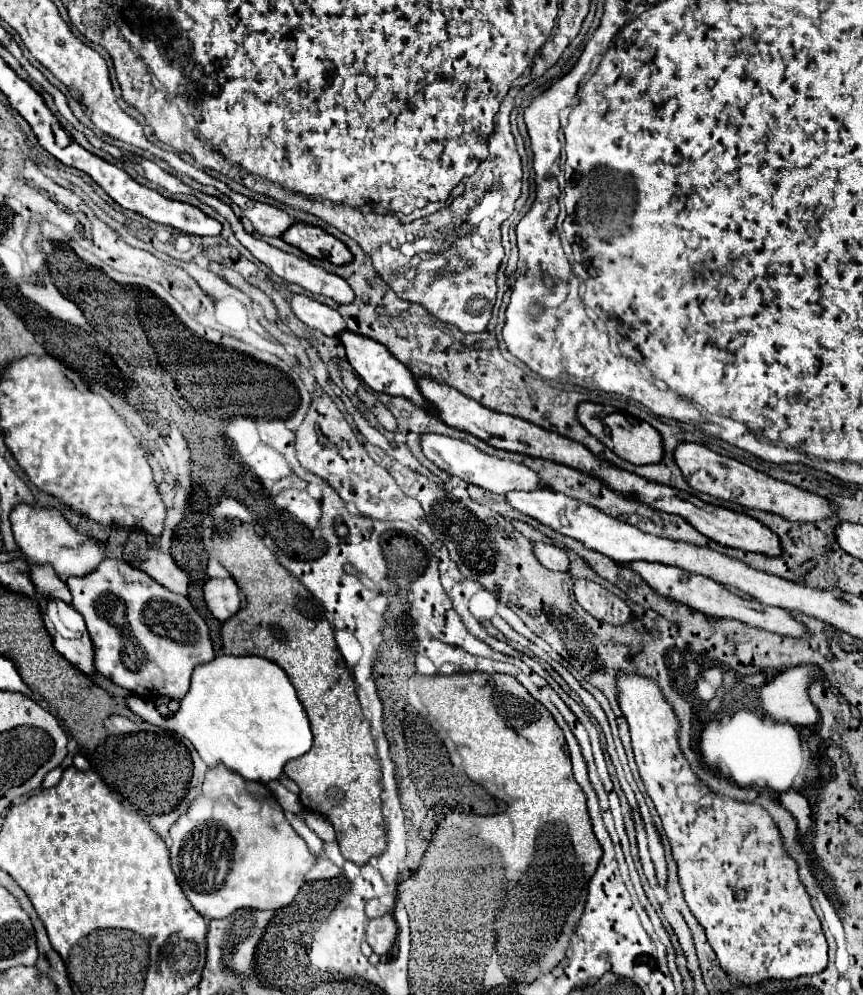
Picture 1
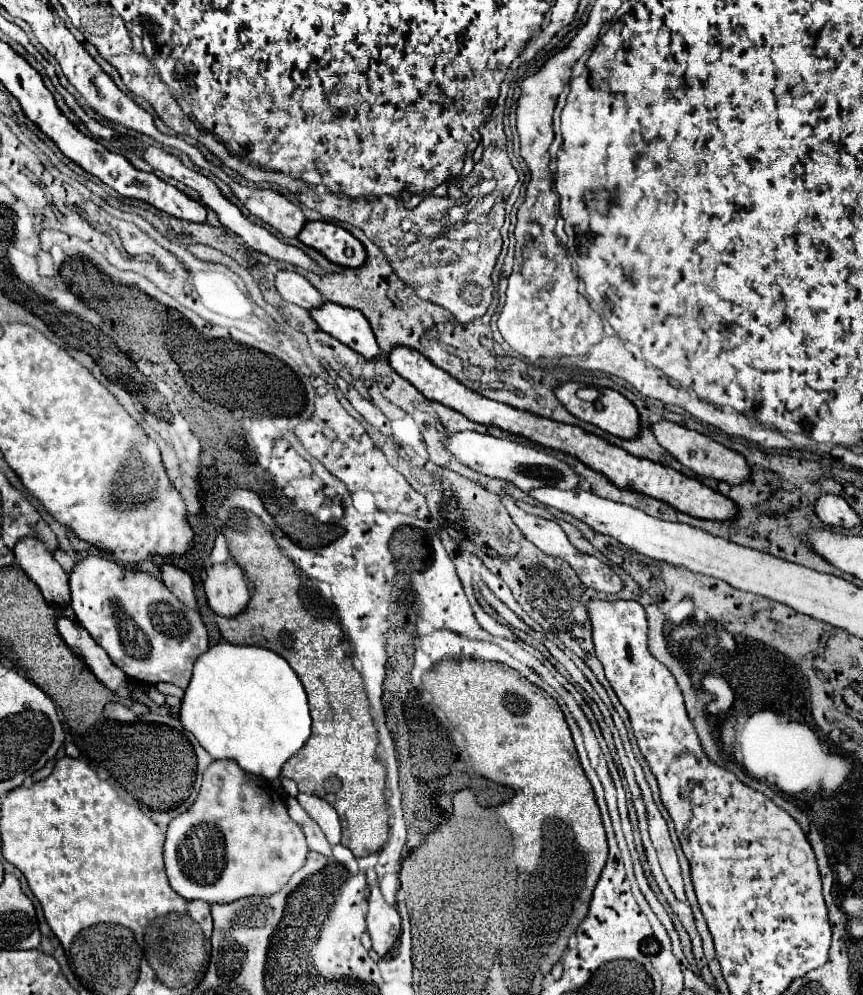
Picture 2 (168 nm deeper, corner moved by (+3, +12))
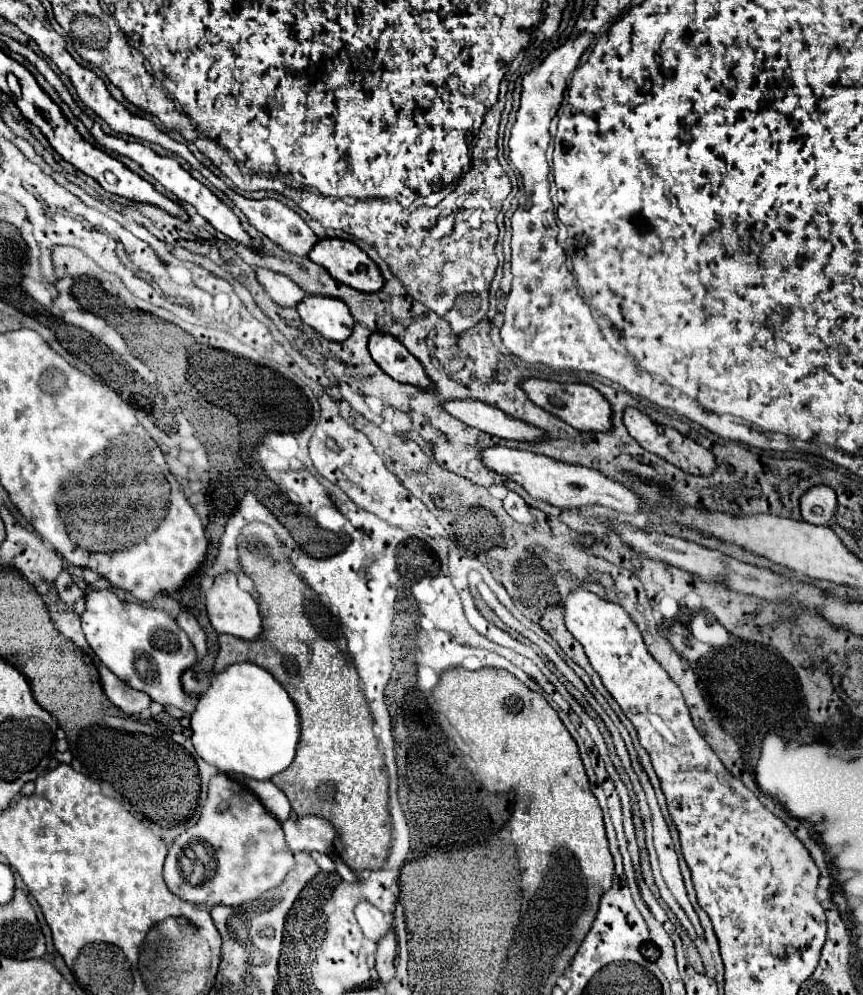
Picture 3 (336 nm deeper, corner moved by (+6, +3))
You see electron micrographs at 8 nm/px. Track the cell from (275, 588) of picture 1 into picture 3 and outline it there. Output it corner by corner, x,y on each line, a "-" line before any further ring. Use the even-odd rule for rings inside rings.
263,523
245,525
237,537
237,549
241,569
249,573
249,577
255,583
255,589
259,591
263,635
255,641
245,641
233,635
219,635
217,663
210,672
196,674
197,686
193,692
203,693
203,689
209,687
207,679
221,667
229,667
233,663
251,661
269,669
269,673
273,673
273,677
279,679
281,685
289,691
301,717
301,747
297,749
297,759
293,761
293,767
287,767
285,771
281,771
281,775
275,775
271,781
287,795
297,815
313,813
333,823
337,833
335,853
353,871
379,869
387,859
391,841
391,817
387,811
387,771
383,755
377,747
377,737
373,735
365,695
359,691
359,675
355,671
353,661
347,661
349,657
347,639
339,627
339,619
327,607
323,609
323,603
319,601
317,593
293,573
287,555
281,551
281,541
267,525

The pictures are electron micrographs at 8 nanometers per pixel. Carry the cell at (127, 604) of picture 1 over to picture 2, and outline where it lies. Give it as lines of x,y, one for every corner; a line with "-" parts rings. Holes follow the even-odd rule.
88,556
74,566
70,576
72,590
72,610
88,634
98,646
106,650
112,662
122,668
130,678
142,684
170,682
174,686
186,688
192,676
192,666
200,654
208,650
208,634
196,610
186,608
160,580
146,572
130,570
104,556

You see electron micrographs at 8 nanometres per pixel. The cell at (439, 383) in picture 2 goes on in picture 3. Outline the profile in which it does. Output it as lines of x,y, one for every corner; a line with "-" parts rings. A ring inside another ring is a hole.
373,333
369,339
369,353
373,361
395,381
415,385
423,391
433,389
429,375
423,365
391,335

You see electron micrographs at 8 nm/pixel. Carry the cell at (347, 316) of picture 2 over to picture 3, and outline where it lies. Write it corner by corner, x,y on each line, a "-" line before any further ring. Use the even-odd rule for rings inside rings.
307,295
297,305
297,311
305,325
329,341
343,343
353,333
353,315
349,307
339,299

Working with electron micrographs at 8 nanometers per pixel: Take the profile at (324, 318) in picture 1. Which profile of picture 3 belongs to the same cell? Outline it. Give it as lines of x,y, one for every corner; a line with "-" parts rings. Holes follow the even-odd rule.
257,269
257,281
265,287
269,297
281,307
297,307
305,299
305,291
287,275
269,269

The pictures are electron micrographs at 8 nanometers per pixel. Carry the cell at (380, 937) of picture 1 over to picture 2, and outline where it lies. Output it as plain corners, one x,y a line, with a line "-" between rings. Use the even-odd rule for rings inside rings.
368,868
364,874
370,884
370,898
368,898
370,910
368,910
368,918
366,918
368,934
372,938
374,952
378,956
386,956
400,936
400,914
394,906
386,904
386,900
382,898
378,884
376,884
374,868

